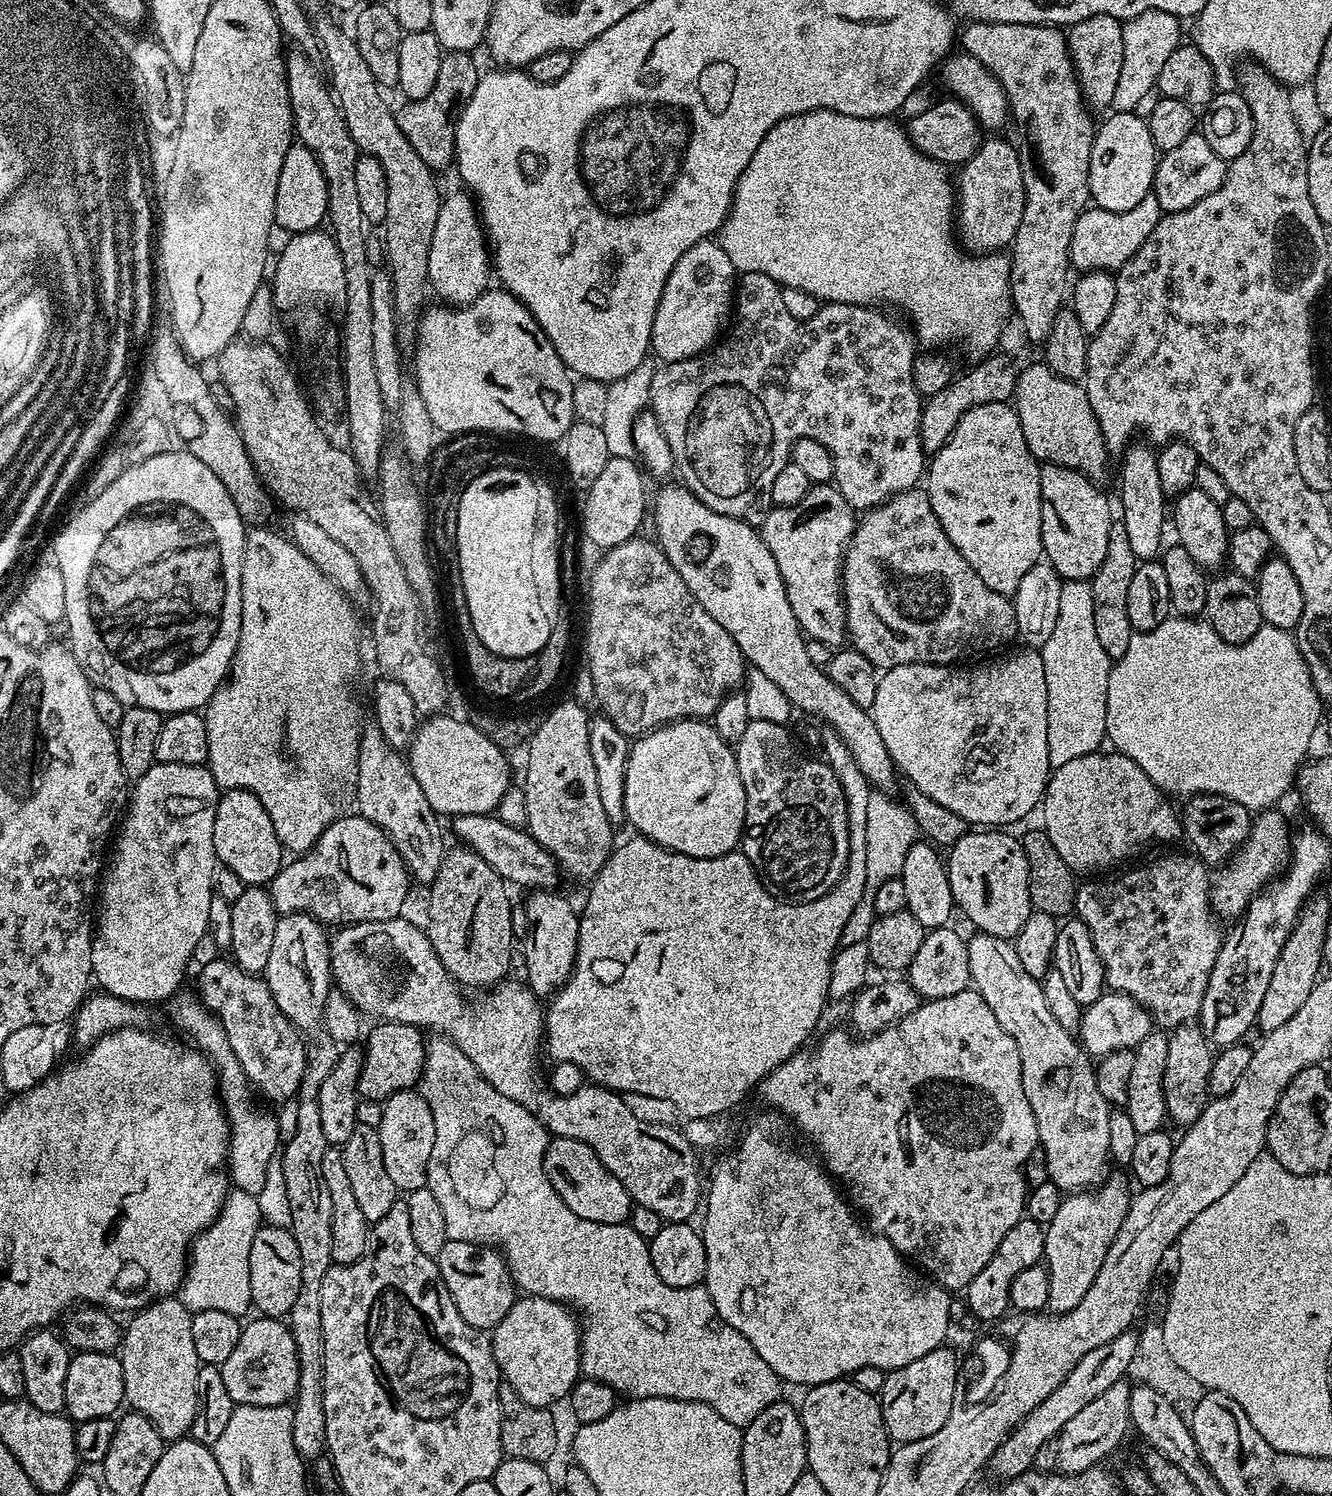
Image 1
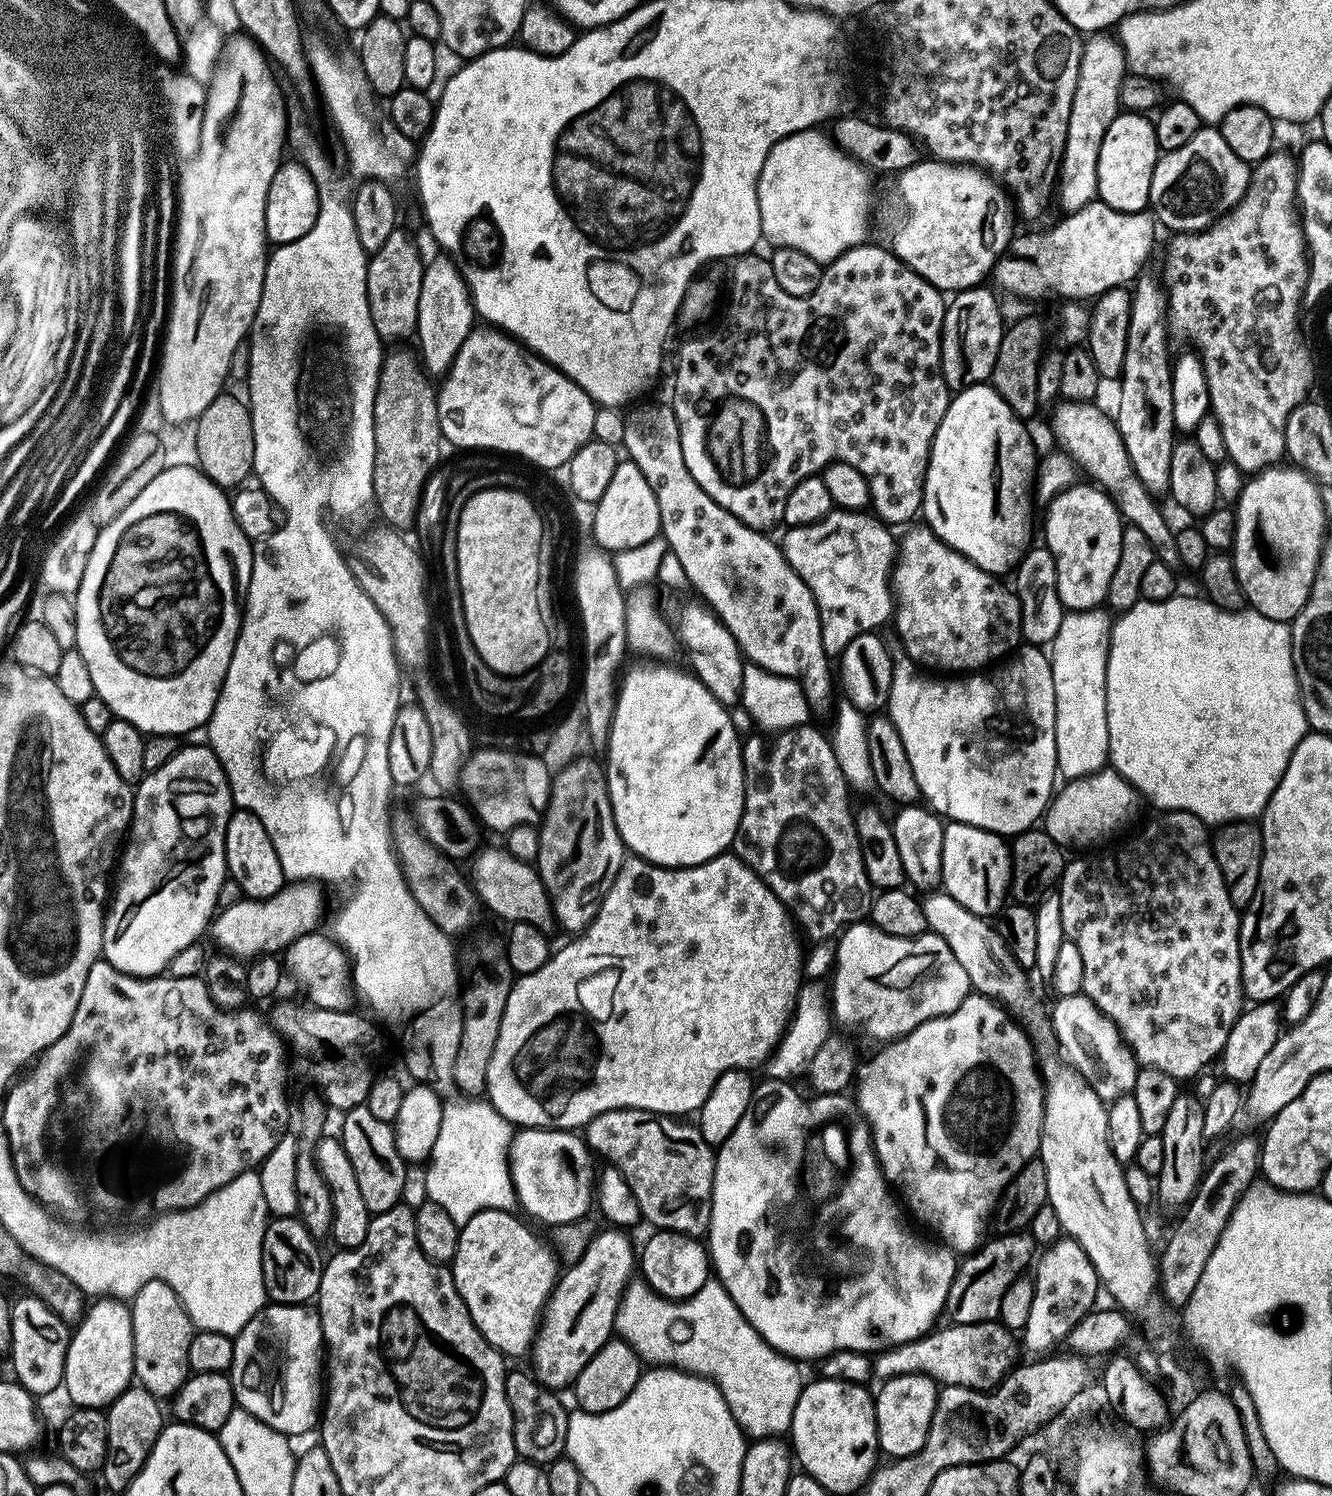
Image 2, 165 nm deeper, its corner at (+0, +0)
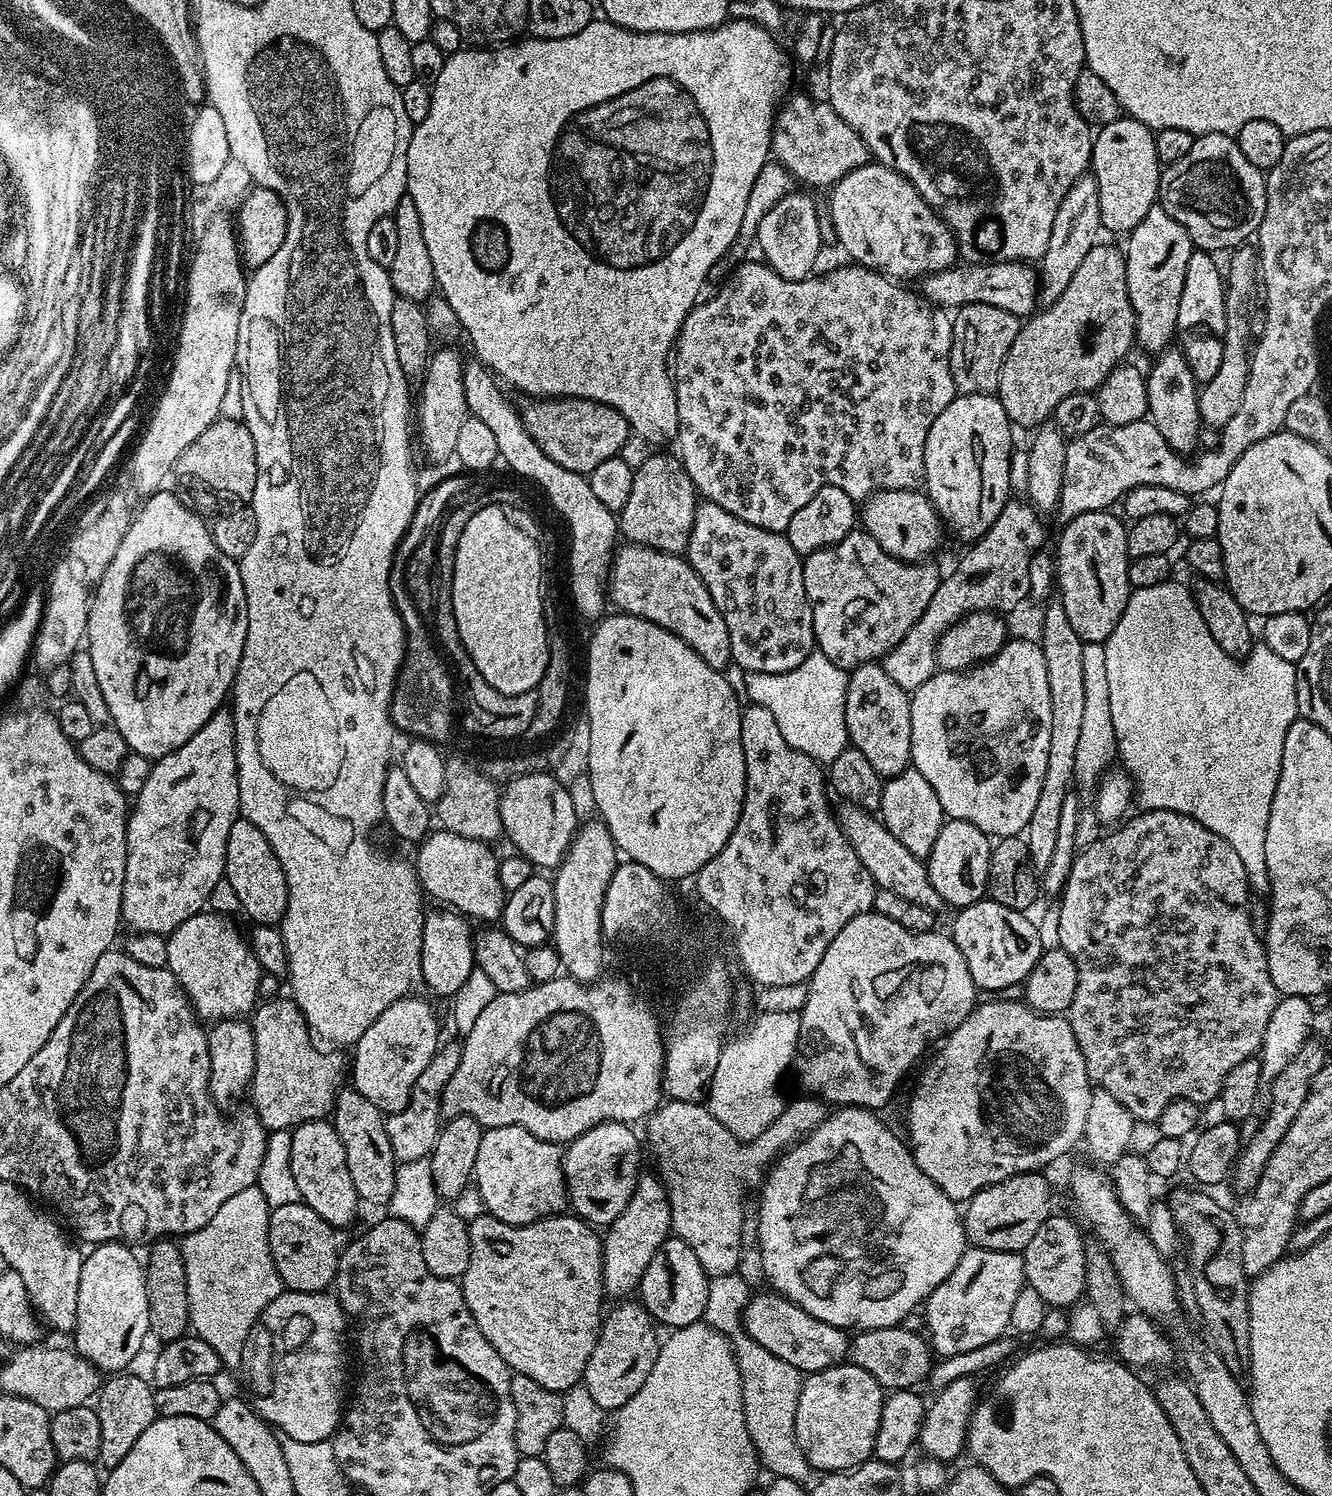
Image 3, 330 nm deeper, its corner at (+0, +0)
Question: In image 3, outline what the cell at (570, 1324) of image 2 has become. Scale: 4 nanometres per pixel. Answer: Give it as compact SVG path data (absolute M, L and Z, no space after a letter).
M641 1175L636 1181L634 1194L630 1194L630 1202L626 1202L626 1210L622 1210L622 1214L618 1214L618 1218L614 1218L614 1222L603 1233L603 1291L609 1297L624 1298L639 1289L642 1274L646 1274L646 1266L650 1266L650 1258L658 1254L662 1242L669 1239L672 1232L672 1215L664 1183L659 1175L651 1175Z

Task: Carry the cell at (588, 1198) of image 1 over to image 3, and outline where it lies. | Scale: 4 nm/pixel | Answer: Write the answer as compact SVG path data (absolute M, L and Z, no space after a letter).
M522 1126L486 1128L478 1145L478 1158L474 1162L474 1187L480 1191L487 1215L507 1224L532 1224L547 1216L559 1216L569 1211L568 1187L564 1181L564 1154L559 1144L551 1144Z

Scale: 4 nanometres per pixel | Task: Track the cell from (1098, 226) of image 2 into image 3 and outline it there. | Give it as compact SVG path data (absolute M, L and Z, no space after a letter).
M1015 260L997 264L957 263L955 266L923 277L922 295L945 310L955 310L967 304L998 306L1010 314L1027 318L1038 308L1038 272L1031 263Z

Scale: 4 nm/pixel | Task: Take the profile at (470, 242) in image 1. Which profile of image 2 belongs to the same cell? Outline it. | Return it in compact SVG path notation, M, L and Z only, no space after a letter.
M436 254L433 260L429 259L424 265L414 333L415 339L420 339L418 356L429 377L440 378L448 371L458 350L462 350L462 344L471 334L476 319L476 307L472 304L472 296L456 263L443 254Z

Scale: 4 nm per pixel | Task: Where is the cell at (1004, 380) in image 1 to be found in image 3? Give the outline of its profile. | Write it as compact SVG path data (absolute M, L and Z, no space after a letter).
M1096 243L1082 258L1082 266L1074 270L1074 278L1062 298L1043 310L1027 317L1020 325L1018 338L1002 362L1002 378L998 382L998 395L1013 425L1035 430L1055 413L1062 398L1070 398L1075 392L1095 393L1117 364L1136 344L1136 315L1132 309L1126 278L1124 252L1112 244Z

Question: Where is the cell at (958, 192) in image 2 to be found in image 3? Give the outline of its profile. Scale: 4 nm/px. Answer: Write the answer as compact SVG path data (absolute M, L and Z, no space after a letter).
M875 162L863 164L858 170L850 170L850 174L846 174L846 178L842 178L837 184L833 184L827 196L828 216L832 219L833 230L836 231L836 240L844 247L844 252L848 255L845 257L847 257L849 261L862 264L870 270L880 272L883 276L895 278L900 282L912 282L908 280L914 279L915 276L917 276L917 278L923 278L935 272L941 272L942 270L953 267L953 265L957 263L958 249L956 246L956 237L953 236L951 230L948 229L947 222L941 218L936 209L931 208L931 206L920 197L918 190L914 190L914 186L911 182L908 181L902 173L894 171L893 168L888 168L885 164Z

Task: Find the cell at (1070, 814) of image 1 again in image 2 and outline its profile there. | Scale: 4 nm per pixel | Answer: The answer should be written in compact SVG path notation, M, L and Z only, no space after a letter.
M1105 766L1089 776L1069 780L1063 786L1064 789L1061 787L1051 797L1048 811L1042 820L1042 828L1050 838L1054 838L1056 844L1065 849L1091 849L1088 848L1091 844L1100 844L1103 840L1110 839L1115 832L1122 831L1140 812L1140 793L1110 766Z

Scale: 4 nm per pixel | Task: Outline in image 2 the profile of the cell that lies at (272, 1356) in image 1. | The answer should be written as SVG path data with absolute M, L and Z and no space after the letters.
M269 1303L262 1313L263 1320L264 1324L247 1324L234 1337L230 1379L237 1405L283 1436L304 1436L317 1427L322 1416L324 1335L320 1313L302 1304Z

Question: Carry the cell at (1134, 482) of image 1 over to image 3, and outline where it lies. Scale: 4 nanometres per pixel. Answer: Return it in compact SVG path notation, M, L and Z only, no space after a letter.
M1159 206L1146 210L1146 218L1142 218L1142 222L1138 222L1138 226L1134 226L1134 230L1127 233L1126 240L1128 248L1124 252L1124 261L1128 293L1136 315L1136 344L1152 352L1151 354L1159 354L1173 343L1176 336L1178 301L1182 299L1182 282L1186 282L1186 266L1190 262L1194 245L1186 226L1170 218L1170 214L1166 214L1166 210Z

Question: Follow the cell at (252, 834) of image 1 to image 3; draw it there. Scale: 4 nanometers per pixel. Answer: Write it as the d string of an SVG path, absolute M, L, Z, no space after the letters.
M237 818L230 826L230 838L226 838L226 858L224 859L224 879L234 886L238 894L240 912L252 919L253 925L279 925L286 910L288 887L286 874L270 846L266 834L249 820Z

